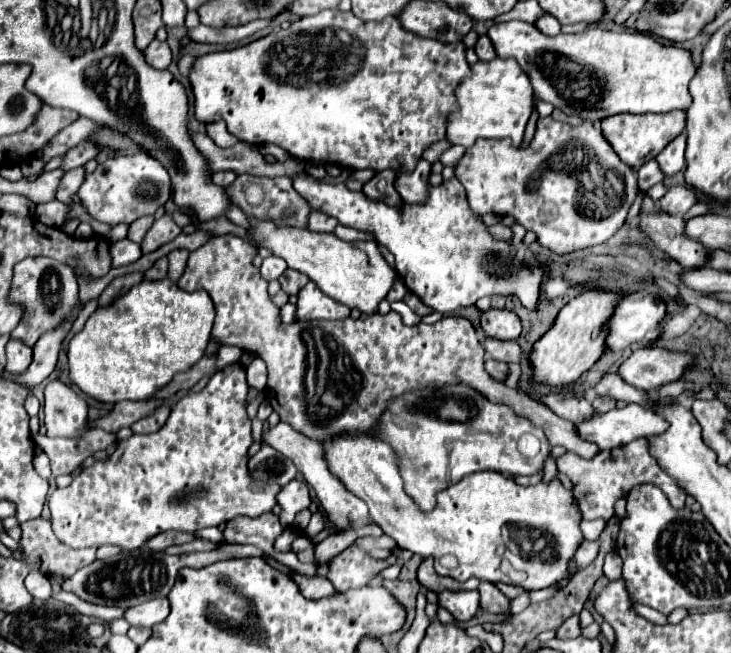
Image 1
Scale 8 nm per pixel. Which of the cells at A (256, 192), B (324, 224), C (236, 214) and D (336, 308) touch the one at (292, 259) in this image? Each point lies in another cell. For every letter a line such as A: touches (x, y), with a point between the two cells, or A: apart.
A: touches (277, 221)
B: touches (319, 231)
C: touches (249, 223)
D: touches (330, 296)

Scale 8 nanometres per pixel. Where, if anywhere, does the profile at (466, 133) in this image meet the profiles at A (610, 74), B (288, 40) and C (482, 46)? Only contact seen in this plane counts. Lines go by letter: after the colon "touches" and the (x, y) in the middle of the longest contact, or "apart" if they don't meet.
A: touches (522, 69)
B: touches (456, 101)
C: touches (488, 60)

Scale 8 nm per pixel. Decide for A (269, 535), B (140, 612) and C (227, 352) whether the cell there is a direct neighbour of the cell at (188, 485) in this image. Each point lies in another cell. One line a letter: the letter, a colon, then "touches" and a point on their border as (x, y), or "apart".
A: touches (248, 515)
B: apart
C: touches (228, 364)

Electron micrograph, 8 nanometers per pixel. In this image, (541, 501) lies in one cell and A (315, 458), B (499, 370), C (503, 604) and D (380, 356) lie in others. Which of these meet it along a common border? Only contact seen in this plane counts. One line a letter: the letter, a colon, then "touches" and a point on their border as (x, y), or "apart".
A: touches (345, 487)
B: apart
C: touches (489, 580)
D: touches (350, 432)

